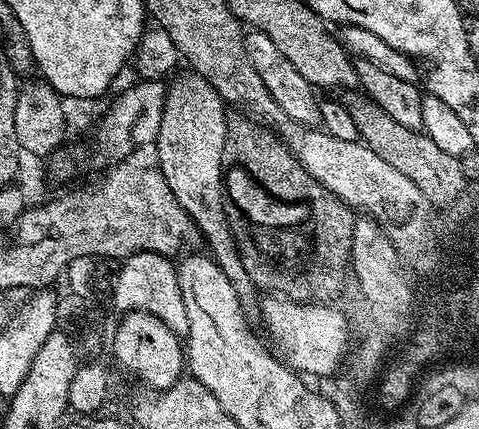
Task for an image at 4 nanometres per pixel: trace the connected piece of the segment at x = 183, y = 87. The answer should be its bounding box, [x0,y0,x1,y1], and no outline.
[156,70,239,263]

